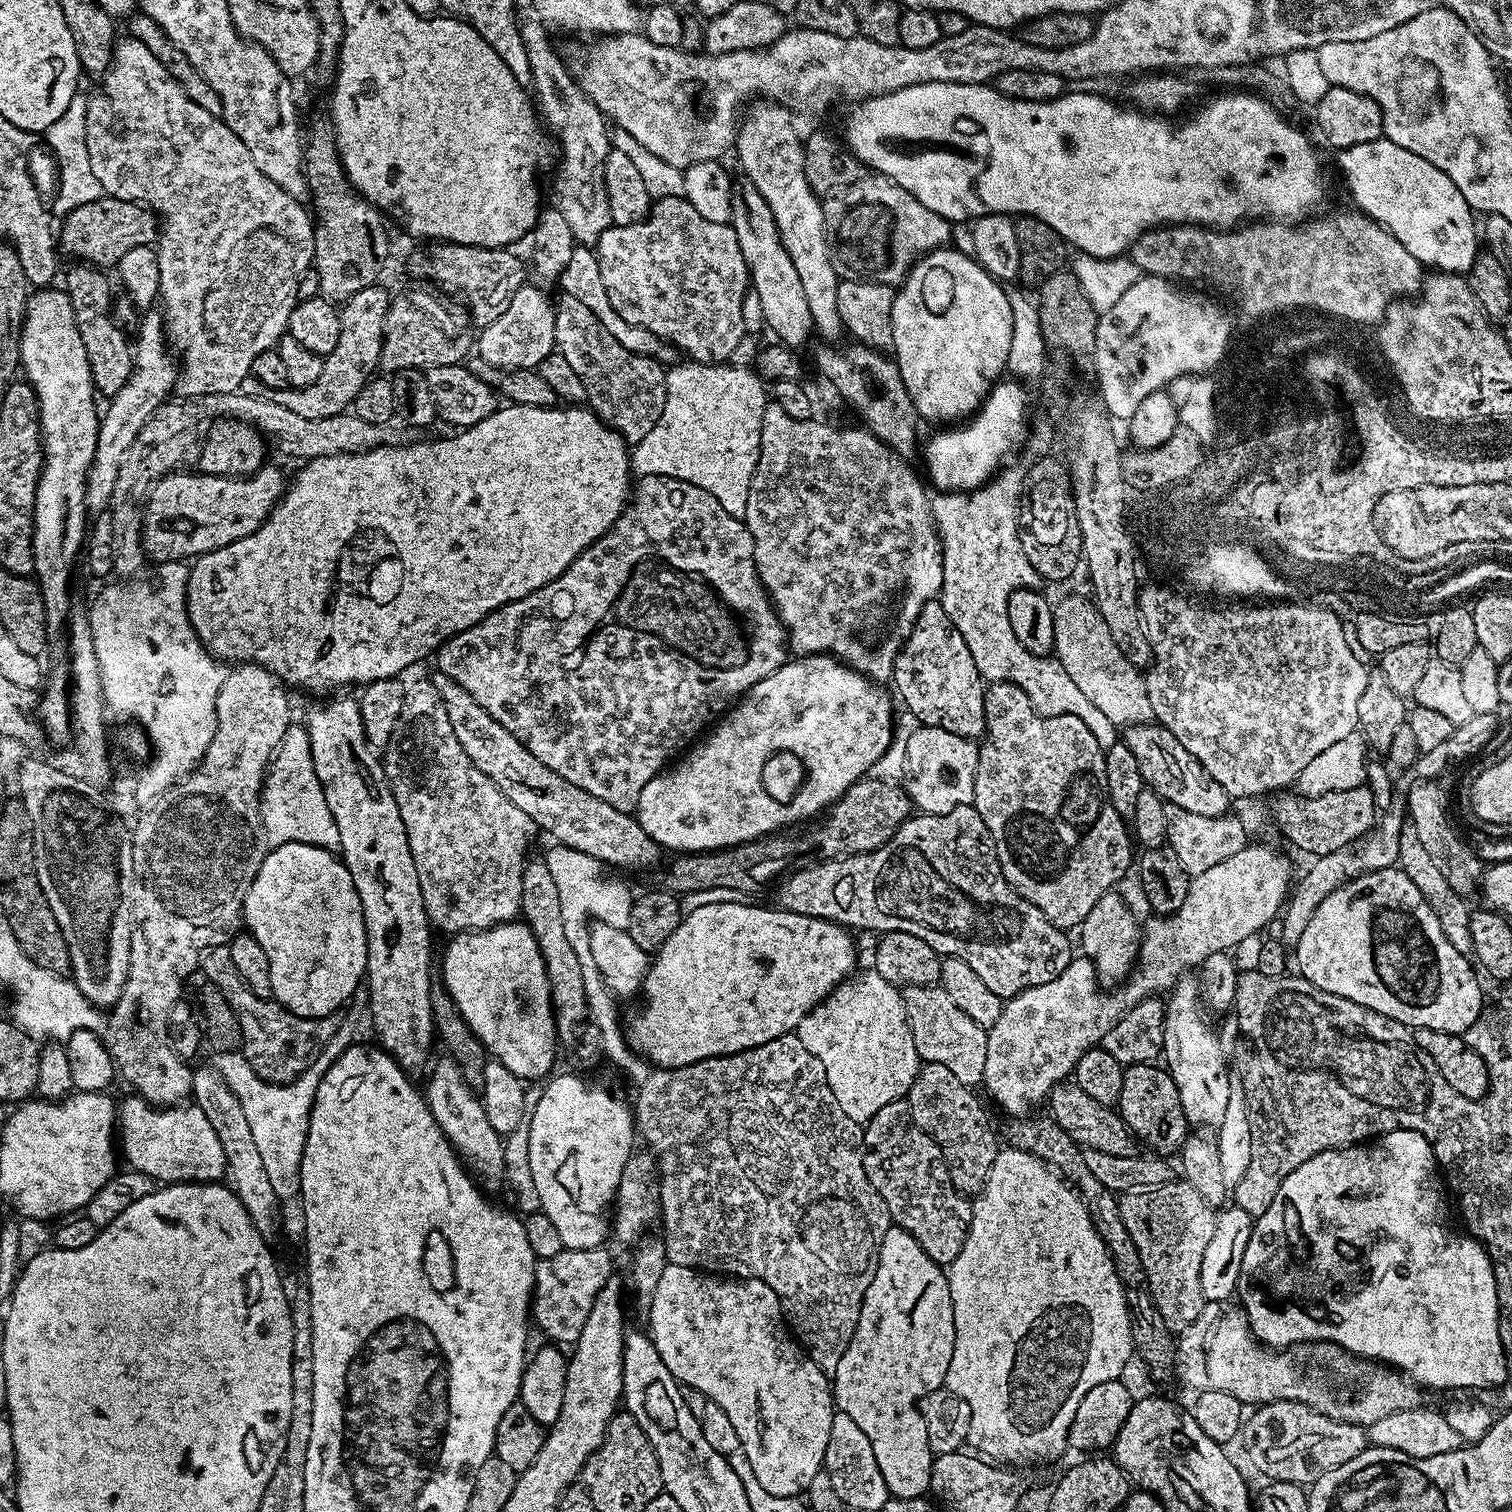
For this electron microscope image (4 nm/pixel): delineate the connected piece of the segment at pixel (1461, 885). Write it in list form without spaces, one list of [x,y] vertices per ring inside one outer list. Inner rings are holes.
[[[1416,782],[1408,792],[1407,819],[1410,821],[1410,827],[1418,830],[1422,847],[1430,853],[1434,866],[1442,870],[1446,882],[1450,882],[1455,892],[1468,894],[1475,884],[1477,887],[1481,883],[1485,865],[1480,864],[1479,858],[1472,853],[1471,846],[1456,833],[1455,826],[1448,821],[1448,816],[1444,813],[1444,807],[1448,804],[1448,792],[1440,784],[1442,783]]]

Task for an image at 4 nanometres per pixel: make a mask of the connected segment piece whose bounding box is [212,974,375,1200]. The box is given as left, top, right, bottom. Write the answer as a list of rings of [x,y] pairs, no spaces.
[[[365,974],[358,980],[345,1009],[345,1015],[333,1037],[323,1046],[318,1058],[297,1078],[286,1084],[274,1084],[254,1074],[253,1067],[241,1051],[219,1052],[213,1055],[212,1066],[238,1098],[245,1111],[246,1122],[253,1131],[254,1142],[265,1163],[270,1186],[281,1200],[295,1199],[301,1188],[301,1162],[305,1138],[309,1130],[309,1114],[312,1113],[318,1086],[326,1071],[353,1045],[369,1044],[375,1039],[373,1011],[370,1010],[370,978]]]

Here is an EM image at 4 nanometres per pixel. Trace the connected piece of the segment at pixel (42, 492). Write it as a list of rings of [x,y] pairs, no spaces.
[[[40,286],[29,295],[28,304],[24,307],[24,323],[20,325],[20,368],[22,369],[23,379],[32,387],[32,392],[36,396],[38,402],[38,410],[40,411],[40,442],[44,445],[44,465],[40,471],[38,478],[38,486],[36,487],[36,497],[34,498],[34,506],[32,507],[32,570],[34,579],[40,586],[40,593],[44,599],[44,613],[48,619],[49,629],[63,629],[66,621],[70,616],[70,607],[72,596],[68,591],[72,588],[72,571],[76,568],[76,559],[81,559],[82,553],[86,548],[86,533],[90,528],[90,513],[84,502],[86,494],[86,482],[88,481],[88,471],[92,465],[94,458],[94,450],[98,442],[98,430],[100,429],[101,413],[96,412],[96,400],[98,401],[98,393],[92,383],[92,375],[90,374],[90,362],[86,362],[86,346],[82,346],[82,337],[78,334],[78,322],[74,322],[74,306],[70,306],[70,298],[68,293],[56,286]]]

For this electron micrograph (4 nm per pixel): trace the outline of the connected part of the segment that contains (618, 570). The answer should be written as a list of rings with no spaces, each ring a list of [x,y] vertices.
[[[642,476],[635,481],[624,512],[616,519],[612,529],[594,541],[563,574],[546,586],[526,594],[526,598],[518,598],[494,610],[474,626],[451,636],[435,653],[434,661],[439,671],[458,682],[458,686],[462,686],[462,690],[466,690],[466,694],[470,694],[470,698],[482,706],[482,710],[506,726],[506,730],[510,730],[510,734],[514,734],[514,738],[518,738],[518,742],[522,742],[526,750],[538,758],[538,762],[550,766],[554,774],[562,774],[566,782],[574,782],[574,786],[586,790],[586,794],[594,794],[594,798],[610,802],[614,810],[635,813],[646,782],[665,771],[670,761],[679,757],[717,717],[727,713],[733,702],[739,701],[744,693],[762,682],[762,678],[782,667],[786,662],[784,652],[784,623],[780,621],[768,593],[760,583],[754,542],[743,519],[726,514],[726,510],[722,510],[722,502],[718,502],[714,494],[702,490],[702,486],[694,486],[694,482],[669,476]]]

